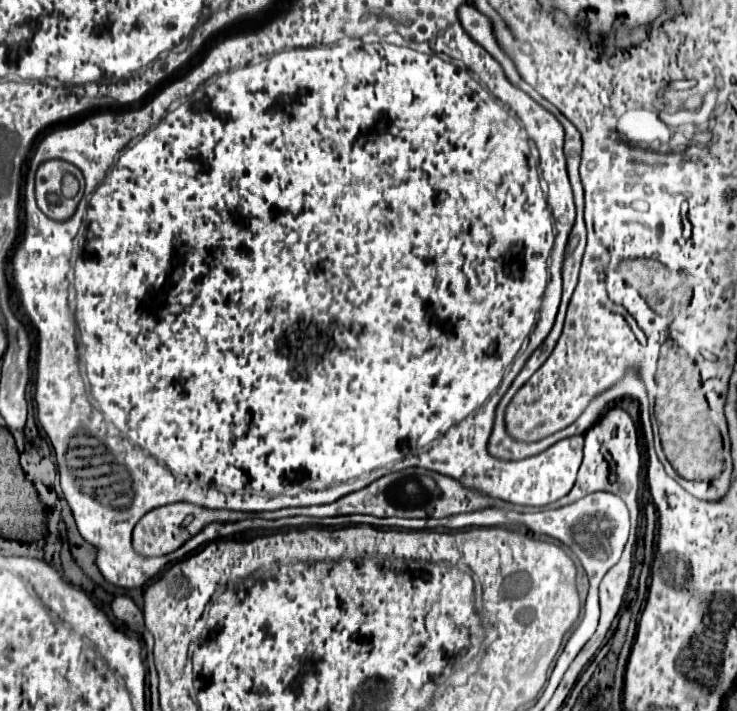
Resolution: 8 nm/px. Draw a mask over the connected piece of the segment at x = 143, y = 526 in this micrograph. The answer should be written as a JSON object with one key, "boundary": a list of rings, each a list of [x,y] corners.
{"boundary":[[[172,503],[172,505],[152,509],[150,513],[146,513],[144,519],[140,519],[140,523],[136,523],[134,533],[132,533],[132,545],[134,545],[134,551],[140,553],[142,557],[168,555],[168,553],[180,549],[188,539],[192,539],[196,533],[200,533],[206,525],[210,525],[214,521],[230,523],[230,521],[242,521],[246,517],[248,517],[246,513],[232,513],[232,511],[224,511],[224,509],[212,511],[212,509],[188,505],[188,503]]]}

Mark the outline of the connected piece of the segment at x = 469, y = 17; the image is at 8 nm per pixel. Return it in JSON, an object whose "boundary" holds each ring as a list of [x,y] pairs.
{"boundary":[[[462,5],[462,7],[458,9],[458,17],[460,17],[462,27],[466,29],[466,33],[468,33],[478,45],[482,45],[482,47],[502,65],[502,69],[504,69],[504,73],[506,73],[506,77],[508,77],[508,81],[510,81],[512,85],[520,87],[520,89],[526,91],[528,95],[536,93],[536,91],[518,75],[514,61],[512,61],[512,59],[502,51],[502,47],[498,45],[496,35],[494,35],[492,21],[490,21],[486,15],[482,15],[482,13],[480,13],[478,9],[474,9],[472,5]]]}

